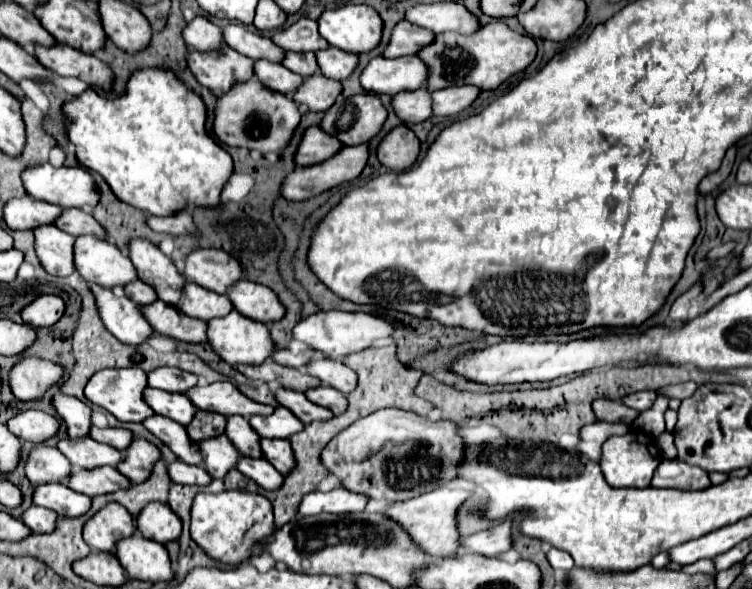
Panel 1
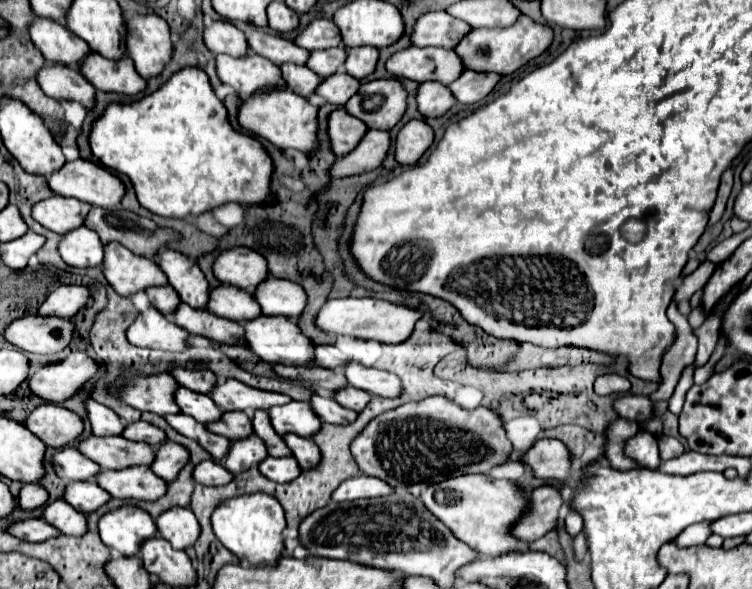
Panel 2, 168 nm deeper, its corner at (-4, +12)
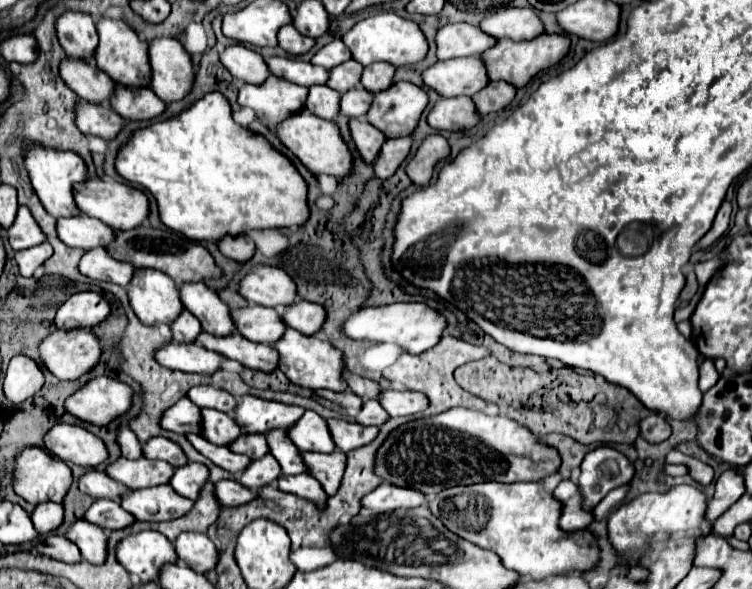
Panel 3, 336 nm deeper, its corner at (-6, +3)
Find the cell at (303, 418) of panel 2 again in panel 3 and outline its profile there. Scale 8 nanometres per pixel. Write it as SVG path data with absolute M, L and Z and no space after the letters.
M306 411L292 427L286 429L286 433L300 451L330 453L336 449L326 421L314 411Z

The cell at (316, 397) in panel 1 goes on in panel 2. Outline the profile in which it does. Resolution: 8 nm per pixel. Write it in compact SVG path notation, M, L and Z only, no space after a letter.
M344 388L336 394L336 400L344 406L344 408L350 408L350 410L356 410L356 412L362 412L362 408L366 408L368 400L370 400L370 394L364 392L364 390L358 390L358 388Z

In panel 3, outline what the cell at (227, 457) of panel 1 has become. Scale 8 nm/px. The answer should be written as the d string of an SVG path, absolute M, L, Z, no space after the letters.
M266 453L264 457L250 461L250 465L238 475L238 481L248 489L256 489L258 485L274 483L274 477L278 477L280 473L282 471L278 461L270 453Z

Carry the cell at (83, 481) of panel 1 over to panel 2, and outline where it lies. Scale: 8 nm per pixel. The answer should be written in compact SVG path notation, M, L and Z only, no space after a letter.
M132 466L124 470L106 470L96 478L110 496L120 500L160 500L168 490L168 484L160 480L148 466Z

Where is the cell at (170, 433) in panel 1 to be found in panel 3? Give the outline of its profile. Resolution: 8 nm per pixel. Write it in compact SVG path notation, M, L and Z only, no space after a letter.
M188 433L186 435L188 441L194 445L194 449L198 449L204 457L208 457L210 461L214 461L218 467L230 471L230 473L240 473L242 469L246 469L246 465L250 463L250 457L246 455L238 455L232 453L228 447L224 445L214 445L210 441L206 441L204 437L196 435L196 433Z

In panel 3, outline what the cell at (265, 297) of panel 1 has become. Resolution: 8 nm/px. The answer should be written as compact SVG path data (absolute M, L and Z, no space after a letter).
M296 299L294 303L284 307L282 321L284 321L284 325L294 327L296 331L300 331L304 335L314 335L322 327L324 309L322 309L322 305L314 305L310 301Z

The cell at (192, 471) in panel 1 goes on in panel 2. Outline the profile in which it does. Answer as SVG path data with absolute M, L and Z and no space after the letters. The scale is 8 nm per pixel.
M206 460L194 466L194 480L198 484L206 484L206 486L224 486L228 484L228 480L232 480L232 472L228 472L224 466L220 466L214 460Z

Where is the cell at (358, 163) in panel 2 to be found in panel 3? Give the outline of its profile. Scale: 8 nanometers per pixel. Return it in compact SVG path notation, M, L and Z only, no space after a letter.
M400 137L400 139L386 139L378 157L374 159L374 175L376 179L388 179L396 173L396 169L400 167L400 163L406 159L408 151L410 151L410 137Z

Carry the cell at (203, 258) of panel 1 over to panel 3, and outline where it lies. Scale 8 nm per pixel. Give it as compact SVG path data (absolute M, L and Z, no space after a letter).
M258 265L238 283L238 293L248 301L264 307L290 305L296 297L296 285L288 273L278 267Z

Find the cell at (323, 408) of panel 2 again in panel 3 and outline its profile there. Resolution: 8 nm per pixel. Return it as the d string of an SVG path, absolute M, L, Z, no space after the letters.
M328 419L328 429L332 433L332 439L340 451L356 449L366 443L370 443L378 435L378 427L366 427L360 423L352 423L346 419Z

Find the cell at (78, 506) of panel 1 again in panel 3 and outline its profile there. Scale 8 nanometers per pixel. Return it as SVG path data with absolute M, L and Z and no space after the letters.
M96 499L84 513L84 519L106 529L122 529L134 523L134 517L126 513L116 501L110 499Z

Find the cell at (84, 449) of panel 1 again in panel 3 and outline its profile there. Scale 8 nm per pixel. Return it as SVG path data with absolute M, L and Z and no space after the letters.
M118 457L106 467L106 473L128 489L142 489L150 485L168 483L174 469L166 461L150 461L146 457L126 459Z

